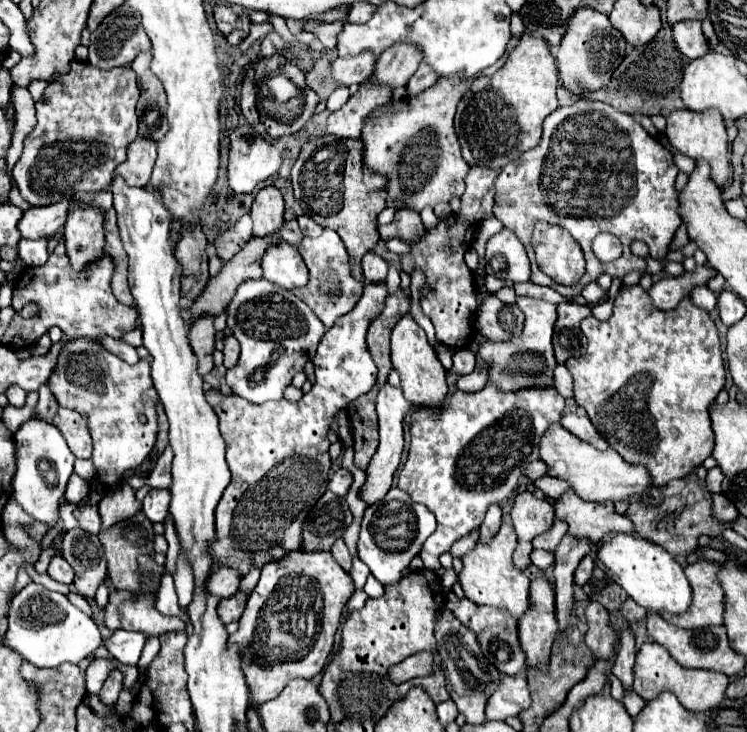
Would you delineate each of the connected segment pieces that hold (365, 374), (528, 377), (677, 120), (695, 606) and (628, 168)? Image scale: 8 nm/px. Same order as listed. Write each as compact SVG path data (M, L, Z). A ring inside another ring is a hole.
M386 281L366 283L364 293L358 305L340 317L334 327L326 331L316 351L316 383L314 387L302 395L300 401L290 403L288 399L266 401L262 405L250 403L238 395L222 395L218 389L206 391L208 403L214 407L220 419L220 433L226 443L226 461L232 471L232 483L226 487L222 501L216 511L216 539L208 545L208 553L212 557L212 573L220 567L236 569L242 577L248 575L252 567L262 569L270 561L280 561L284 555L302 549L302 527L312 505L324 495L328 485L330 471L330 455L328 455L328 431L332 417L338 409L346 407L366 391L374 387L376 381L376 365L366 349L366 329L370 321L378 317L384 309L384 301L388 297Z
M516 297L516 305L522 307L522 313L526 315L522 335L518 339L510 339L504 343L494 343L490 339L484 339L480 343L476 357L490 363L488 381L494 383L504 393L516 393L520 389L552 387L554 385L552 373L558 365L554 357L554 349L552 349L556 305L542 299L532 299L532 297Z
M688 109L674 111L668 117L668 127L666 127L664 135L668 137L672 147L676 147L680 153L688 155L690 159L708 161L708 165L712 169L712 175L710 175L712 181L718 187L726 187L726 183L730 181L728 139L726 139L726 127L724 127L722 115L718 111L712 111L712 109L708 109L706 113L694 113L694 111L688 111Z
M698 561L684 569L692 587L692 607L682 617L664 617L684 627L700 629L724 623L724 591L718 583L720 565L716 561Z
M576 99L572 105L558 107L550 117L544 121L544 135L538 147L526 151L518 161L512 161L506 165L500 175L496 177L496 203L494 203L494 217L502 221L504 227L514 229L518 233L520 241L524 243L528 257L532 261L532 275L530 281L536 285L548 285L566 299L578 297L582 289L568 289L562 285L556 285L548 275L544 275L538 265L532 251L532 231L538 221L548 221L552 225L558 225L566 229L584 249L586 255L586 273L584 273L584 287L592 281L596 281L598 275L608 273L612 277L624 277L630 271L646 271L646 261L632 255L630 243L634 239L640 239L648 243L650 257L652 259L664 259L666 251L670 249L672 237L676 229L680 227L680 215L678 215L678 197L674 189L674 181L678 175L678 167L674 163L672 153L660 145L658 139L650 137L642 125L628 113L614 109L612 105L606 105L602 101L588 101L588 99ZM622 121L630 121L630 133L622 133ZM598 233L612 233L620 239L624 245L622 257L618 257L612 263L600 261L592 251L592 241Z

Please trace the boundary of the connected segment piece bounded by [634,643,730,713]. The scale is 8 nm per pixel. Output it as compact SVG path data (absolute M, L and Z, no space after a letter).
M644 643L636 655L636 665L634 665L634 691L644 699L652 701L658 697L660 691L670 691L678 697L678 701L694 713L706 713L714 707L718 707L724 701L724 693L728 687L728 677L722 673L714 671L704 671L704 669L684 669L678 665L672 655L658 643Z

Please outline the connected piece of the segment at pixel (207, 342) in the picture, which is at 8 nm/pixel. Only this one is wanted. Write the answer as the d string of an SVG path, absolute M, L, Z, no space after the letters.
M201 316L190 326L188 339L196 357L198 357L198 373L206 375L212 371L212 353L214 353L214 339L216 339L216 329L214 329L214 317Z

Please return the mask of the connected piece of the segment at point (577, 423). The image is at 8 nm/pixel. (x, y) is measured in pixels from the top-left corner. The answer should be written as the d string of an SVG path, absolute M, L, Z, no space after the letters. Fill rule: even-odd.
M568 413L568 415L562 417L560 423L562 423L564 429L568 429L572 435L580 437L582 441L588 441L590 445L594 445L598 449L606 449L608 447L606 439L596 431L596 427L592 425L588 415L584 415L584 413Z

